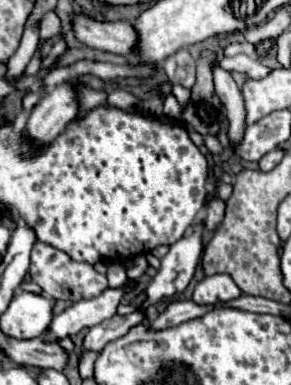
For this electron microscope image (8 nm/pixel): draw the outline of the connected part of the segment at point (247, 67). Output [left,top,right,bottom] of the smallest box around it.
[220,54,270,80]

